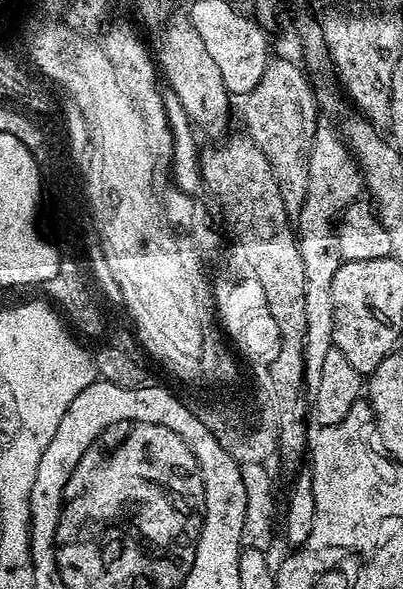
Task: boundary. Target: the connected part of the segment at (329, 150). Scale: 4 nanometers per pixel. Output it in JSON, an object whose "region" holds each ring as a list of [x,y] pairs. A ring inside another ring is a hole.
{"region":[[[320,126],[313,138],[309,157],[309,186],[304,206],[297,217],[297,239],[301,262],[305,262],[305,342],[303,343],[303,383],[313,390],[321,382],[325,354],[335,346],[333,342],[333,274],[341,263],[335,246],[333,221],[364,191],[363,174],[355,162],[343,137],[327,126]]]}

